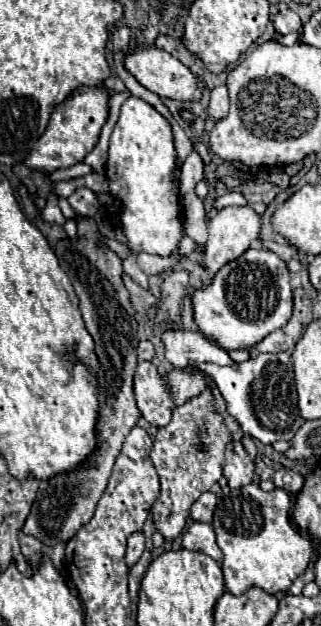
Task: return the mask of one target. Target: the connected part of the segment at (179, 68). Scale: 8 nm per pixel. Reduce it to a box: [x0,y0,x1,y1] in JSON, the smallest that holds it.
[125,46,205,102]

